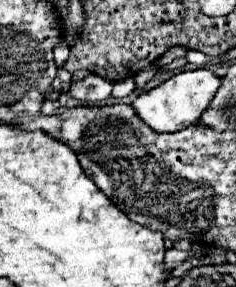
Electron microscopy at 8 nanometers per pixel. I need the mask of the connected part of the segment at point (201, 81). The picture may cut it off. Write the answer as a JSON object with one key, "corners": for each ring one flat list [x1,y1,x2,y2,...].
{"corners":[[207,68,185,70,173,74,169,80,161,82,151,90,141,92,131,106,135,108,135,114,155,132,177,132,179,128,191,126,199,120,199,116,211,102,211,96,217,92,217,88,219,88,219,76,215,76,211,70]]}

